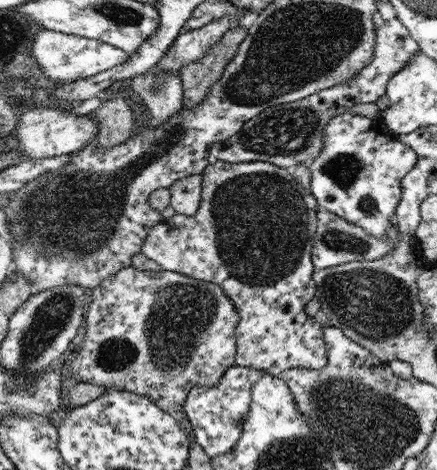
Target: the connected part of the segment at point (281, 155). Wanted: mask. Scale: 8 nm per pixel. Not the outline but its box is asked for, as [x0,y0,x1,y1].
[208,17,420,169]

